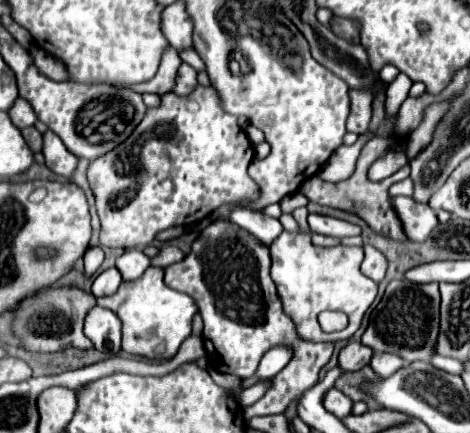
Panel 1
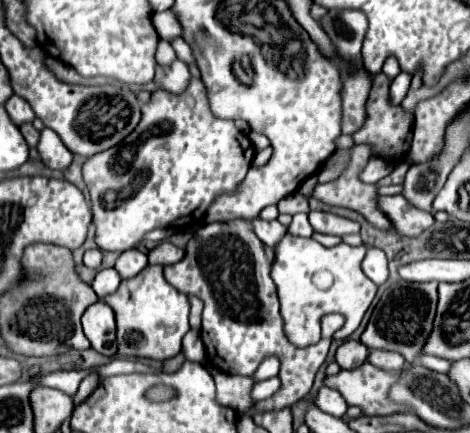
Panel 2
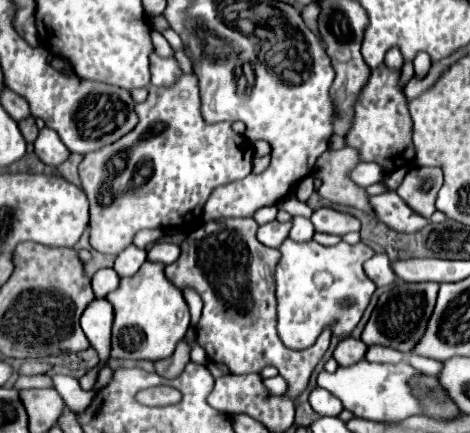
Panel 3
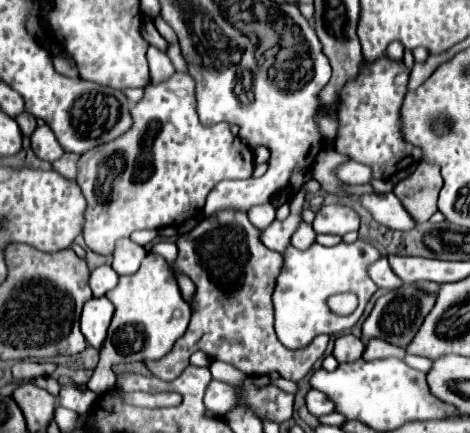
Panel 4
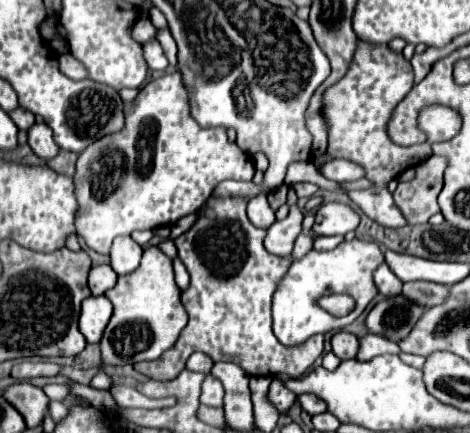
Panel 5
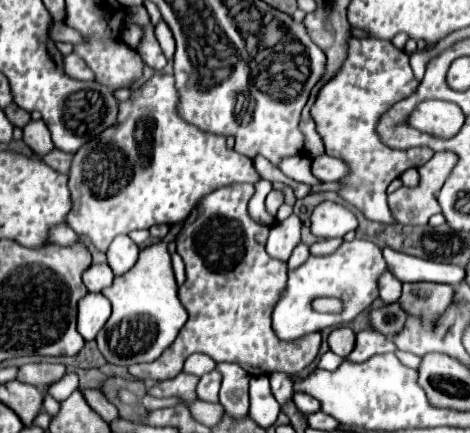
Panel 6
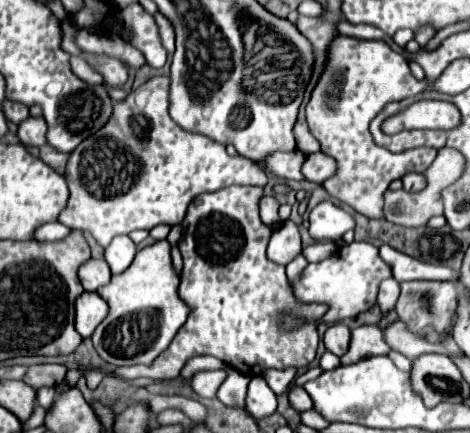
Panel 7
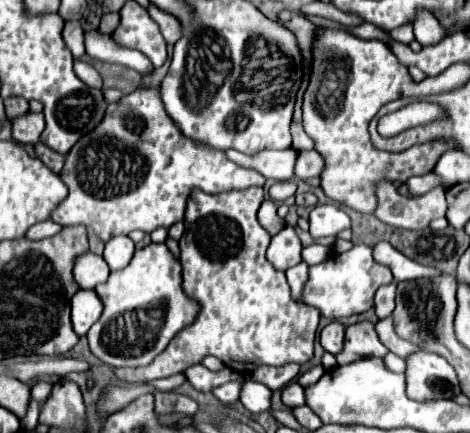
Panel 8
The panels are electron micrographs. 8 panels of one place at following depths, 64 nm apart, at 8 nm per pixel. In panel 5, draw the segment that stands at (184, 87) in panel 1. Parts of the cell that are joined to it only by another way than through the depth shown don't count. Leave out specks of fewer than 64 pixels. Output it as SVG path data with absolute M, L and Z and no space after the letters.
M158 42L144 44L144 58L146 58L152 72L164 72L168 68L168 60L166 60L162 46Z

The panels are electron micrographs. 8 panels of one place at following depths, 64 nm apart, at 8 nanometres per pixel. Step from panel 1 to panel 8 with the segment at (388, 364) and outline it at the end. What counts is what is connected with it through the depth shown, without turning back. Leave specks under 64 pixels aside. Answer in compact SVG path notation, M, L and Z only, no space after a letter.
M360 322L360 324L346 328L344 350L340 354L336 354L336 360L340 366L344 366L344 364L352 364L360 358L368 358L368 356L384 358L386 354L388 354L388 348L380 342L380 338L374 330L374 324Z

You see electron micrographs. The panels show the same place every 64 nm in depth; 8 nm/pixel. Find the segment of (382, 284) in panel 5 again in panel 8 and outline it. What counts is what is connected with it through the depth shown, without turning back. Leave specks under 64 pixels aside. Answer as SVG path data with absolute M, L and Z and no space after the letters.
M396 282L384 284L384 286L378 288L374 308L376 308L376 314L378 314L380 320L392 314L392 310L394 310L394 298L396 298Z

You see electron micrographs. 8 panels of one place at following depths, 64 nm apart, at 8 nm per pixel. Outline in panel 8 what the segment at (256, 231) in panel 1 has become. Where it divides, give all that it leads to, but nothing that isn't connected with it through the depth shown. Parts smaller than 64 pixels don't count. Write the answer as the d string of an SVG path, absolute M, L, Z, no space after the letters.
M286 226L280 230L276 236L272 236L272 242L268 246L266 258L278 268L278 270L288 270L292 264L298 264L300 258L300 238L292 226Z

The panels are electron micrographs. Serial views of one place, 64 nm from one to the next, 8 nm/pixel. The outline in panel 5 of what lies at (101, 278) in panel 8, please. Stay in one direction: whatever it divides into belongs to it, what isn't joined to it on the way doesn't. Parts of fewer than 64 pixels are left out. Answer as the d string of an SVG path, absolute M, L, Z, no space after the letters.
M108 264L94 266L88 276L88 286L92 290L92 296L102 296L106 290L110 290L116 284L116 280L118 274Z

